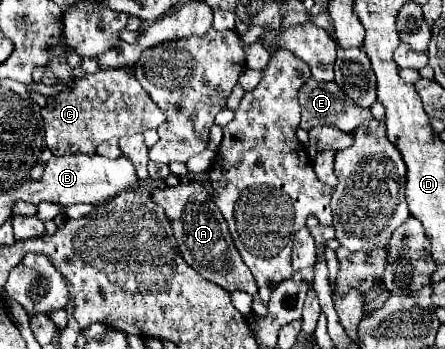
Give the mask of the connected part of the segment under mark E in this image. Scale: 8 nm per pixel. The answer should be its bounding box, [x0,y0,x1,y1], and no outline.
[299,77,371,133]

